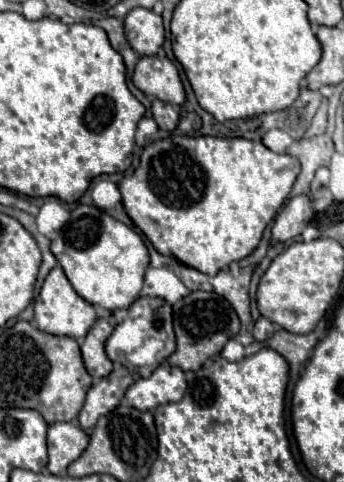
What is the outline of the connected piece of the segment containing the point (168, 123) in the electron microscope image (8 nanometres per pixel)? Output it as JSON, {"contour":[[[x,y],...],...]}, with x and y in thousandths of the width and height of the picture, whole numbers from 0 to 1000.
{"contour":[[[468,207],[439,212],[439,237],[468,270],[497,274],[497,270],[509,270],[509,261],[520,253],[520,228],[485,212],[468,212]]]}

